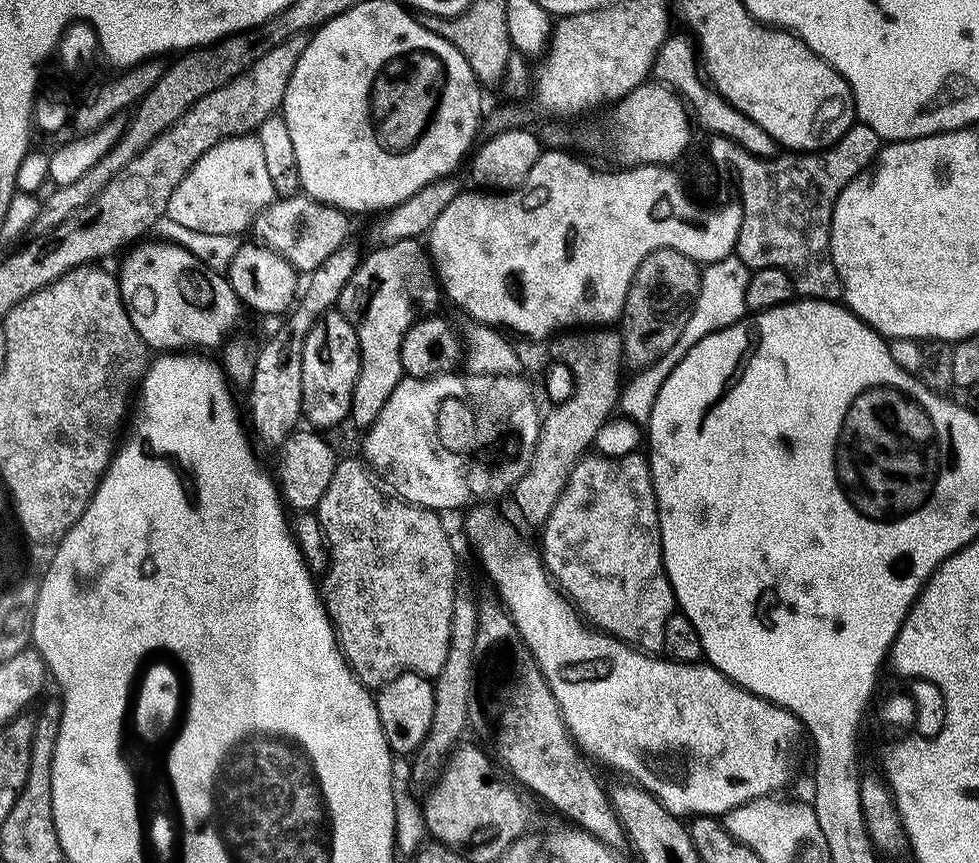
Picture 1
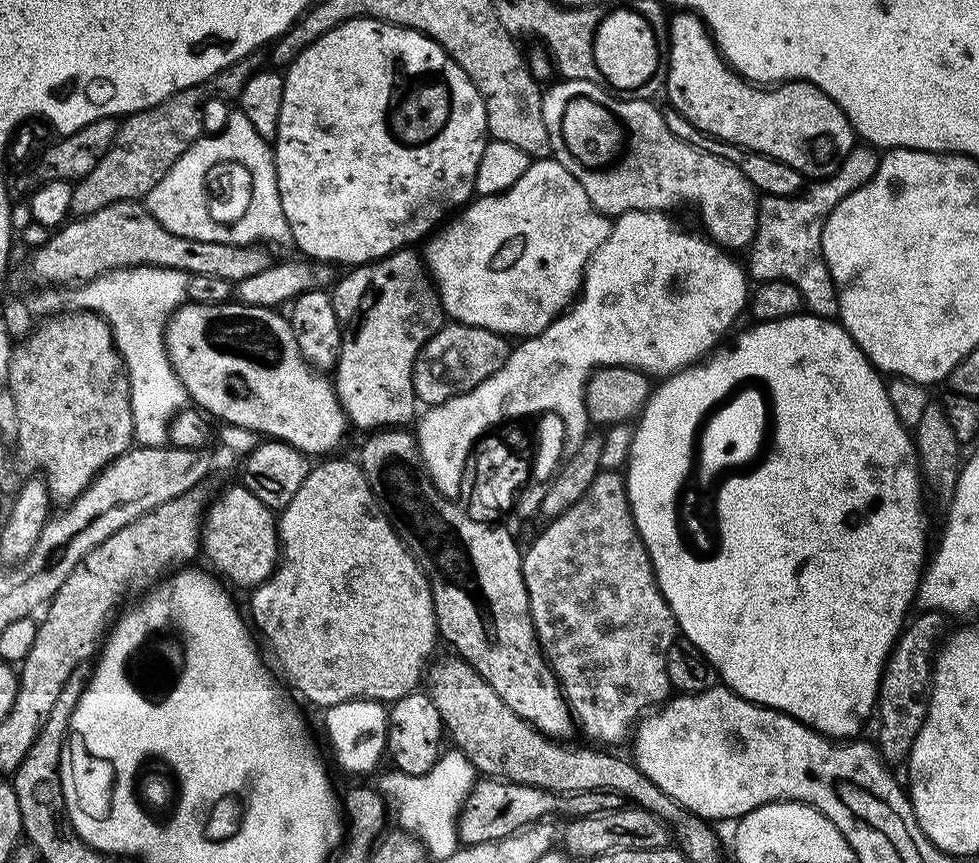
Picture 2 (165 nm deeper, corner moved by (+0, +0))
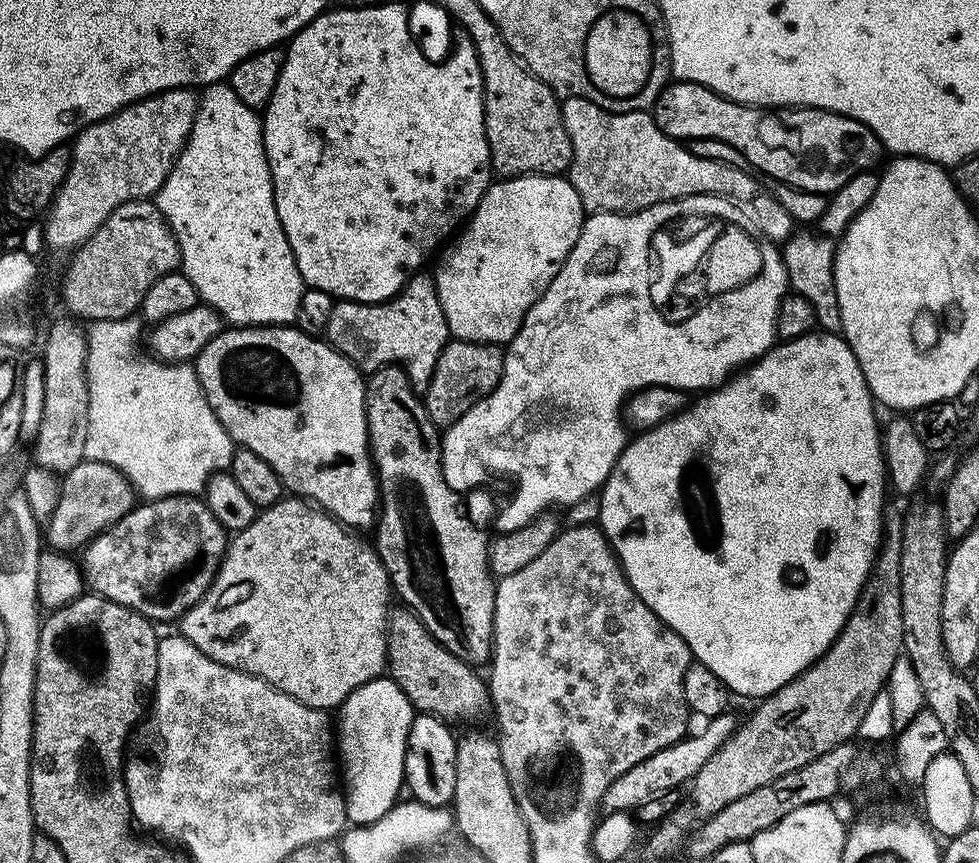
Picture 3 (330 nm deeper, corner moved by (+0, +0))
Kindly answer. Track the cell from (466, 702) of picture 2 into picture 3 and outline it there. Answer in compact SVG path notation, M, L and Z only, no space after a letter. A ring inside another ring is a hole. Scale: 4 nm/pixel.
M393 609L388 621L388 663L387 675L406 694L417 713L439 716L449 725L468 724L490 708L488 685L476 677L477 669L464 663L453 652L446 650L426 630L411 609Z

